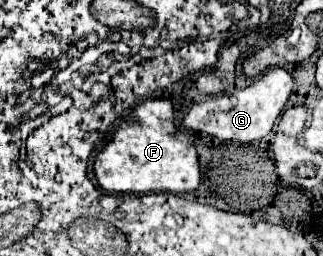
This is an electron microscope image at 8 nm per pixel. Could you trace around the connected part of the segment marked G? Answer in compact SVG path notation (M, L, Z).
M275 67L269 73L265 73L259 81L255 81L253 85L245 89L239 89L223 97L214 98L213 96L204 102L195 104L184 117L182 125L198 133L219 137L223 141L251 143L255 139L263 139L273 129L275 119L283 111L291 91L293 91L293 77L285 69Z

